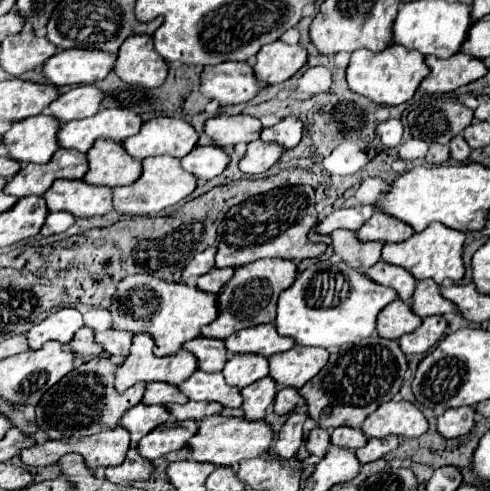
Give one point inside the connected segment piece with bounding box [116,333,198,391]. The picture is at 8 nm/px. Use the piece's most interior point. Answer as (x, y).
(141, 364)

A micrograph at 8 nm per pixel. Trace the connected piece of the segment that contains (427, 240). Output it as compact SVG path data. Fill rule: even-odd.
M430 223L424 231L414 233L410 239L400 243L386 243L382 249L382 261L400 265L404 269L410 269L416 279L434 279L438 285L450 277L452 281L460 281L466 273L462 251L464 251L466 233L450 229L442 223Z

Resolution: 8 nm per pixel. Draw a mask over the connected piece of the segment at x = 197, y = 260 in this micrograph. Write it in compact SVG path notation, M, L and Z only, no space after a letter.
M212 245L210 249L204 249L202 253L196 253L196 257L184 267L184 271L182 271L182 281L188 283L188 285L196 283L196 279L198 279L200 275L208 273L208 271L214 267L214 263L216 263L214 259L216 259L216 247L214 247L214 245Z

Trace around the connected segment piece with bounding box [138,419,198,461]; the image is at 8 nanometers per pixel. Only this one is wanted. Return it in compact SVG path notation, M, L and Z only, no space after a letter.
M168 421L166 425L158 425L158 429L150 431L142 441L138 443L138 449L142 451L142 457L156 461L162 455L168 455L172 451L178 451L186 447L190 437L198 433L196 421Z

